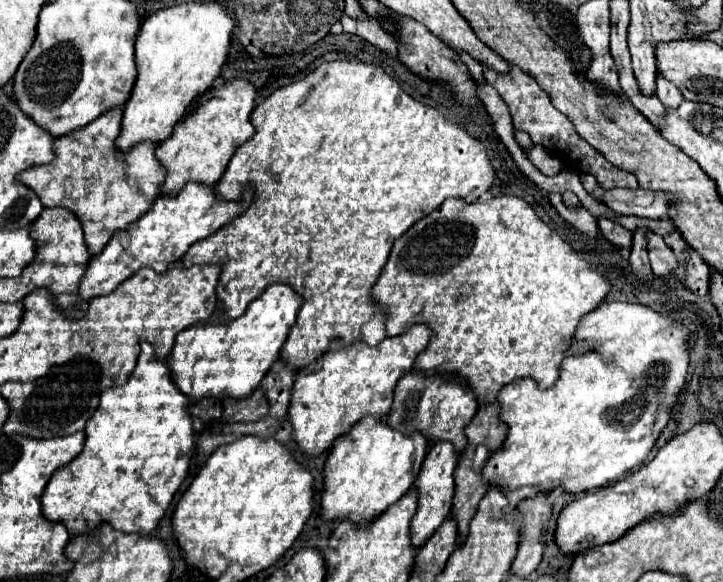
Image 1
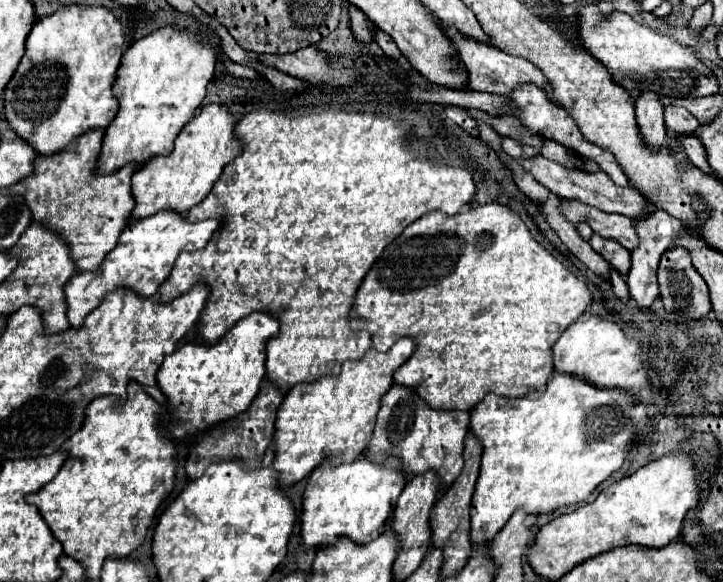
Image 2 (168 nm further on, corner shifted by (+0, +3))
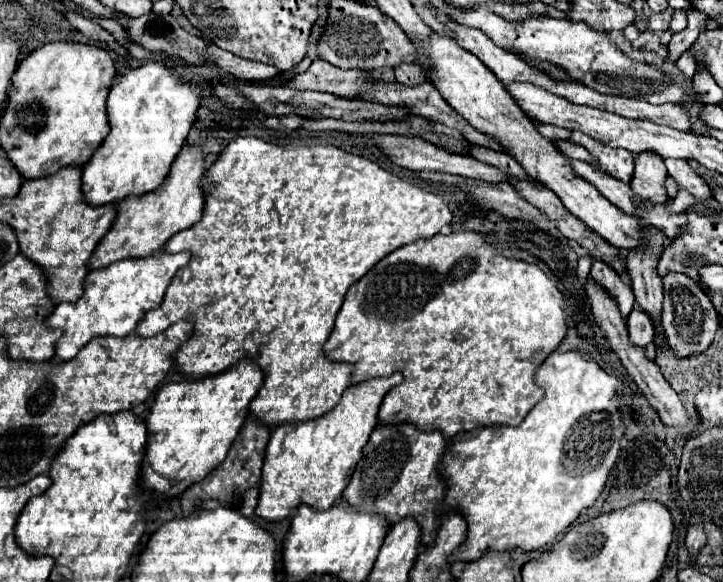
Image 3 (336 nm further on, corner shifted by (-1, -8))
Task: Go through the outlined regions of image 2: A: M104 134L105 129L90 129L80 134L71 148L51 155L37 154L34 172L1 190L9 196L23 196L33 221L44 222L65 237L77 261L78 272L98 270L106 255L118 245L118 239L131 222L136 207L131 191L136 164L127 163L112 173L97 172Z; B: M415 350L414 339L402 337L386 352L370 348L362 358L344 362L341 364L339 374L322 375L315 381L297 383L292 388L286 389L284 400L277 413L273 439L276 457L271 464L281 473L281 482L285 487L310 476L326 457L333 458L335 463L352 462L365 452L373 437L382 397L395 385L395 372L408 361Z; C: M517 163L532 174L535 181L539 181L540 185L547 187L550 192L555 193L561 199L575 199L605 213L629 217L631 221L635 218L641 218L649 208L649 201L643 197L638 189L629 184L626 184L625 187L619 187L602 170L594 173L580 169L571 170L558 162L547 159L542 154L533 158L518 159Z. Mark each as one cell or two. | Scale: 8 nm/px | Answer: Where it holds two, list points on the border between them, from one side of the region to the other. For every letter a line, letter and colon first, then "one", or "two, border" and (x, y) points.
A: one
B: one
C: one

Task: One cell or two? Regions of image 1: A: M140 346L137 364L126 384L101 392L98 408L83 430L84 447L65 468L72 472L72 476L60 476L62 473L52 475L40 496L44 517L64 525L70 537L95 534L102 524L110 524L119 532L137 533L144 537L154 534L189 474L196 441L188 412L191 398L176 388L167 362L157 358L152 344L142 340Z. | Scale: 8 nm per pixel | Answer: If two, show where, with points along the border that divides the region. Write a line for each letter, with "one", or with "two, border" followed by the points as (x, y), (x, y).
A: one

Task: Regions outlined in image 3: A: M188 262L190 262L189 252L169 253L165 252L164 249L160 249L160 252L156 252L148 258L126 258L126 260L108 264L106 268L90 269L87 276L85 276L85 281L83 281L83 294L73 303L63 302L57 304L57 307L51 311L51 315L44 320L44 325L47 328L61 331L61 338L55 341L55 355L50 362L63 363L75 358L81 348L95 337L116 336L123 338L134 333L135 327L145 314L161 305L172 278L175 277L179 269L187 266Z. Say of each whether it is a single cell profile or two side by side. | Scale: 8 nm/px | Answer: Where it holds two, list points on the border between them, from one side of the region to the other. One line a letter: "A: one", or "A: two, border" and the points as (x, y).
A: one

